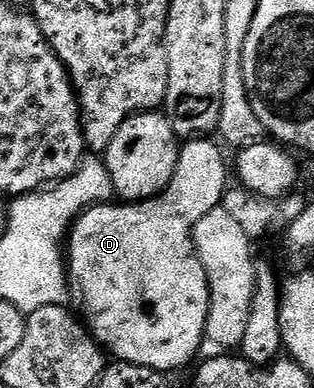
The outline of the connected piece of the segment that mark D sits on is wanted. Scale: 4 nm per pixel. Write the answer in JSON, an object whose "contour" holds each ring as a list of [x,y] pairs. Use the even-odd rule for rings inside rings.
{"contour":[[[188,139],[180,146],[178,155],[178,167],[174,171],[174,179],[165,187],[159,197],[151,197],[148,201],[137,201],[135,203],[101,203],[93,205],[92,208],[84,210],[76,218],[66,238],[66,268],[70,274],[71,284],[80,292],[80,301],[84,304],[82,321],[89,333],[95,337],[109,354],[112,353],[117,362],[130,365],[141,365],[147,369],[157,371],[169,371],[168,369],[180,369],[200,349],[200,341],[205,340],[204,323],[208,317],[208,280],[202,263],[196,258],[196,249],[192,246],[192,228],[212,209],[221,208],[224,197],[224,188],[228,185],[228,173],[230,177],[230,165],[224,162],[220,149],[212,139]]]}

